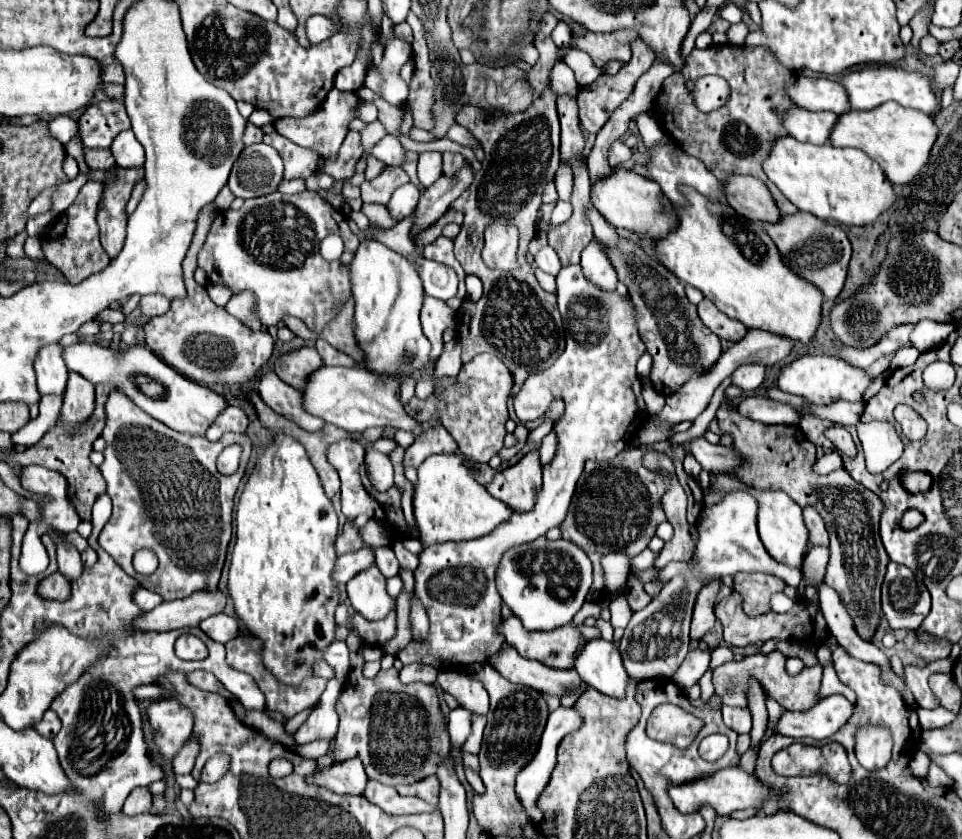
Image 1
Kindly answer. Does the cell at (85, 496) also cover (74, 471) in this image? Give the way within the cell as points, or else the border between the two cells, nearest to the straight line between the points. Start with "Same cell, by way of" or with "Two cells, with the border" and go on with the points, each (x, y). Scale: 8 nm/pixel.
Same cell, by way of (78, 484)

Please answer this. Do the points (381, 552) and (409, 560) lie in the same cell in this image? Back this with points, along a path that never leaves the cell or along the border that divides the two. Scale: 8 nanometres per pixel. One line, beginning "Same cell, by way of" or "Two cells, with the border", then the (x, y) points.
Two cells, with the border (391, 546), (394, 550), (394, 553), (396, 553), (396, 557), (398, 558), (400, 567), (402, 569)

